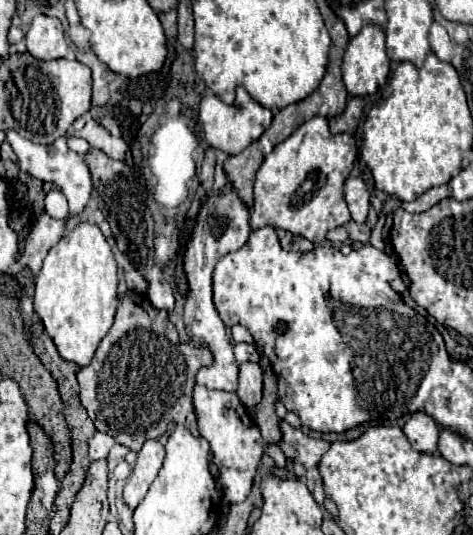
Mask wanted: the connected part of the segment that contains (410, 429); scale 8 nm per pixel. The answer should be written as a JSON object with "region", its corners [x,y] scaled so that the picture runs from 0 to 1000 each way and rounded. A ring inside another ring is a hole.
{"region":[[[873,770],[865,774],[852,807],[886,845],[924,845],[924,822],[928,822],[928,793],[899,770]]]}

